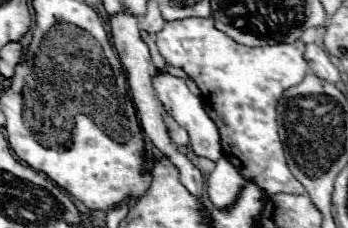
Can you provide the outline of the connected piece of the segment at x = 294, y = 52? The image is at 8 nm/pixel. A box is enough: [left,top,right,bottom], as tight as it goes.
[156,18,308,194]

